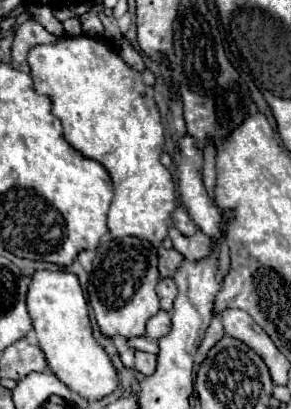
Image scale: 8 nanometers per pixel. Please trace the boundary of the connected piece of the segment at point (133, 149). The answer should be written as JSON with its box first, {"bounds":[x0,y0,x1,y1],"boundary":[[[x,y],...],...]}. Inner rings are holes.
{"bounds":[29,37,177,243],"boundary":[[[61,37],[57,45],[37,45],[29,51],[29,67],[39,95],[51,99],[51,111],[63,123],[65,141],[83,157],[99,161],[113,181],[113,201],[107,213],[107,227],[113,239],[137,237],[149,243],[161,243],[171,227],[171,213],[177,207],[175,183],[171,173],[161,165],[159,155],[165,147],[163,125],[159,121],[159,111],[153,101],[153,87],[143,85],[141,73],[133,71],[123,63],[119,53],[93,37]]]}

